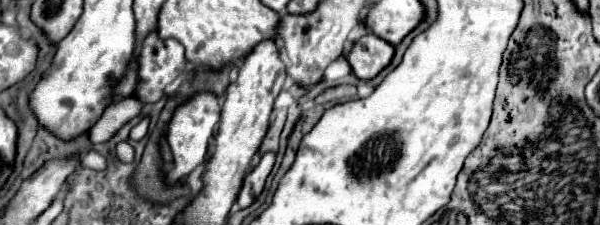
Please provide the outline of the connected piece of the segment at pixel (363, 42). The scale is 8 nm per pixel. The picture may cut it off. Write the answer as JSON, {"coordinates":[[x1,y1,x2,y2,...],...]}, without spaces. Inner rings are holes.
{"coordinates":[[375,35,359,37,347,53,351,71,359,79,373,79,381,69,389,65,391,59,393,47]]}

